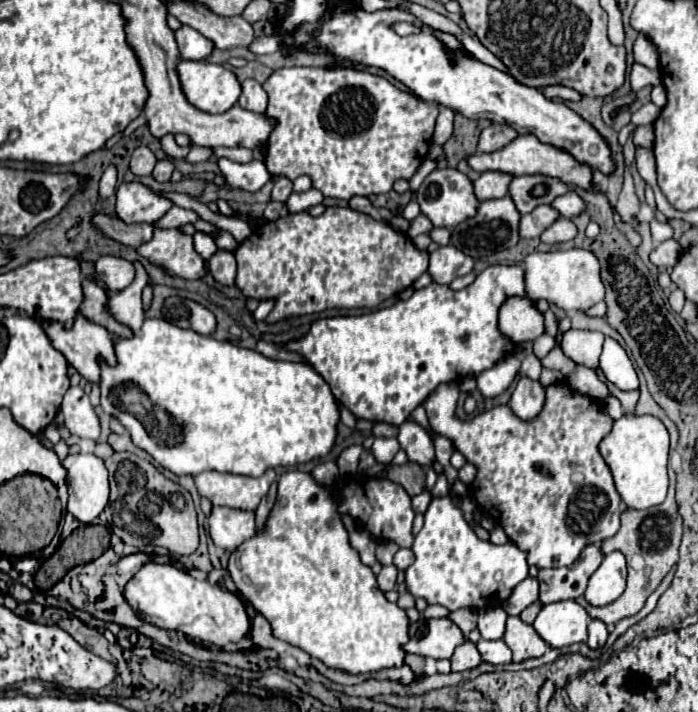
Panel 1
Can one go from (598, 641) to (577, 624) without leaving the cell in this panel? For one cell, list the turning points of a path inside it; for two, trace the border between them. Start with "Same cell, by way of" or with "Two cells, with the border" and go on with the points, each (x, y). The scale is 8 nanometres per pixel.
Two cells, with the border (586, 643), (588, 641), (587, 629), (592, 619)

